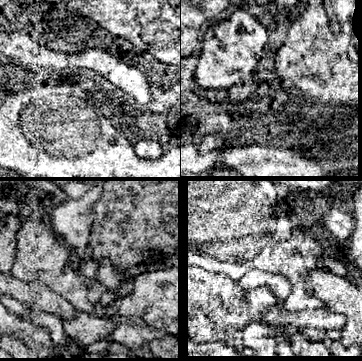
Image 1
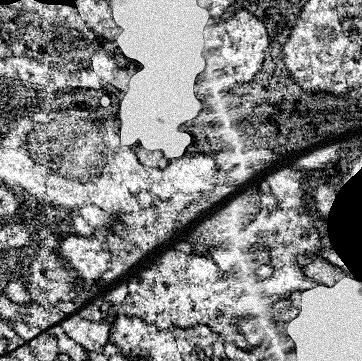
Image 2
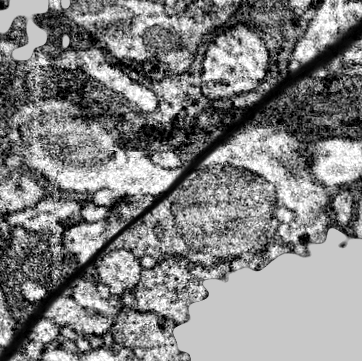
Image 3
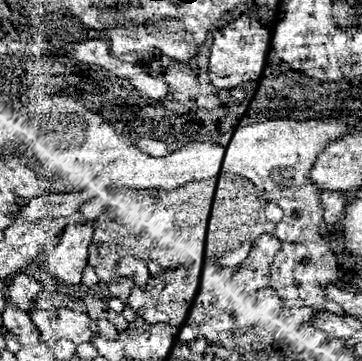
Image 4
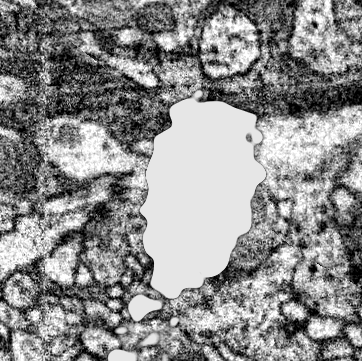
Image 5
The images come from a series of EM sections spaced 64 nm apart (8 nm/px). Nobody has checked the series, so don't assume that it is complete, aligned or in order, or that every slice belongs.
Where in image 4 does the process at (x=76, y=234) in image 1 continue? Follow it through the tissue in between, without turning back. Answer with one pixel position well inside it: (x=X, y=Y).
(x=70, y=260)

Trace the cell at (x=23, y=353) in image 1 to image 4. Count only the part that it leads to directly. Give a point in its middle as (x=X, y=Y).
(x=18, y=320)

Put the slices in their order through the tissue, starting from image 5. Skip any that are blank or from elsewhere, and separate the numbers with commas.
5, 4, 3, 2, 1

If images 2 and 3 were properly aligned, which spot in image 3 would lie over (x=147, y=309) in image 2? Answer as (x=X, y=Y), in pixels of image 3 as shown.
(x=154, y=305)

